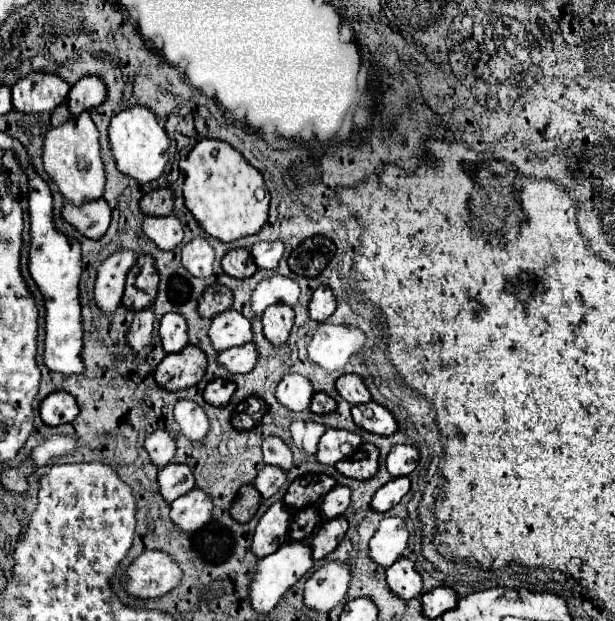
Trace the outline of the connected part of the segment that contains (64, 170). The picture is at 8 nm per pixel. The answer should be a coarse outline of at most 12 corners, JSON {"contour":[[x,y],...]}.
{"contour":[[87,111],[47,131],[43,167],[79,207],[103,195]]}

